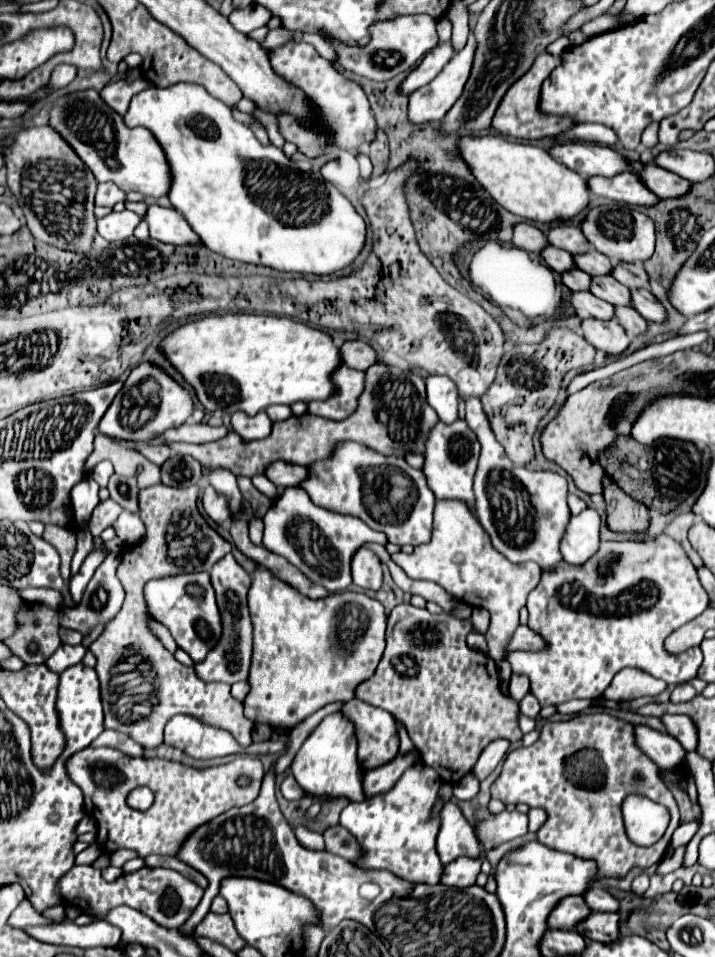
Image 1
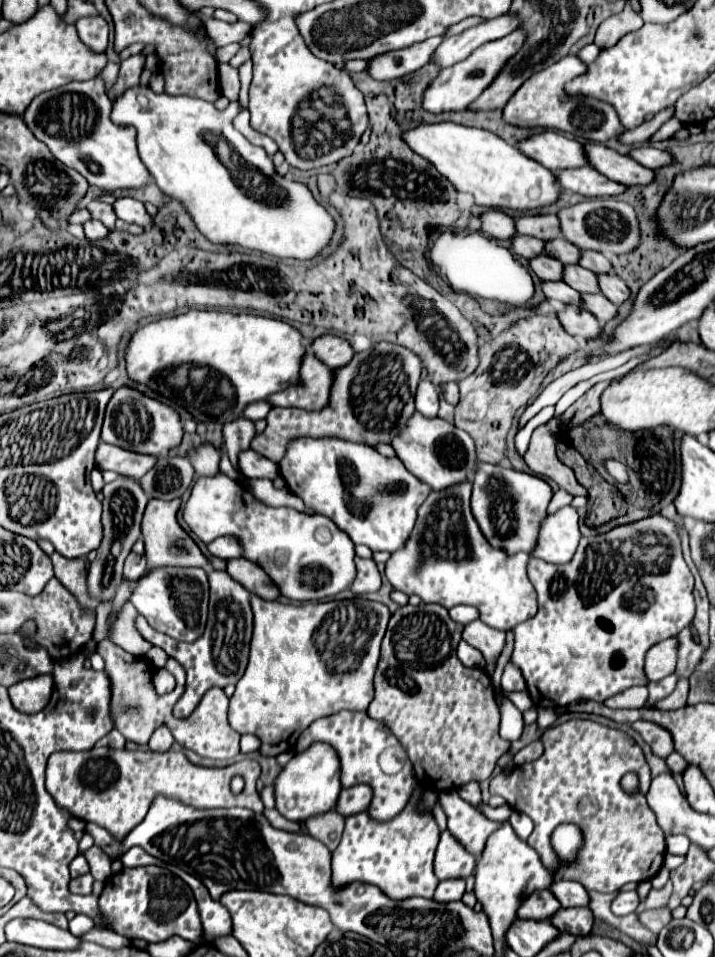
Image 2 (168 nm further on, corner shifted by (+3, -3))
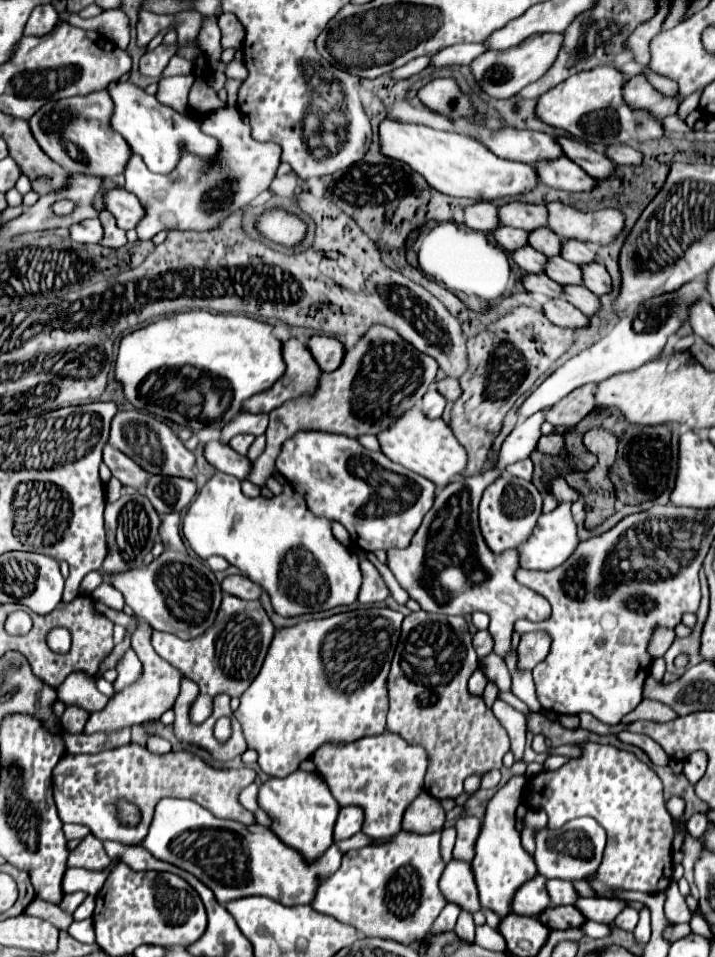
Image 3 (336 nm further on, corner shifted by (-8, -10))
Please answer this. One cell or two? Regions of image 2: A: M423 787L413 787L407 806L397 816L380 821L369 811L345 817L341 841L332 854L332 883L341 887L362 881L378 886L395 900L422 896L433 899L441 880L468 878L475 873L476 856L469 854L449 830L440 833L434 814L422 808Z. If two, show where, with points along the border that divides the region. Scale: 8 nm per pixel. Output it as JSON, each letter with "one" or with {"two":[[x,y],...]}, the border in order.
{"A":{"two":[[441,833],[433,859],[433,871],[440,880]]}}

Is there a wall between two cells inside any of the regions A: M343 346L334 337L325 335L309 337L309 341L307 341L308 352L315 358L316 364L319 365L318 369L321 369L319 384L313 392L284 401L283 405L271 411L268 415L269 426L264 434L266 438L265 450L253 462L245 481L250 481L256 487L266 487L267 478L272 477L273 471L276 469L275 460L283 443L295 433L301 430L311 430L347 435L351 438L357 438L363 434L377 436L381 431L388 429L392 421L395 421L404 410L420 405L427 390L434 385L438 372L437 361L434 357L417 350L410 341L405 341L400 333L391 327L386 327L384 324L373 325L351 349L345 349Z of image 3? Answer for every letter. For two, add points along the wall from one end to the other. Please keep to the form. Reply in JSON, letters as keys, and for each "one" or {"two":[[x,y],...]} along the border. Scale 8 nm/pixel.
{"A":{"two":[[346,349],[337,368],[321,372]]}}

